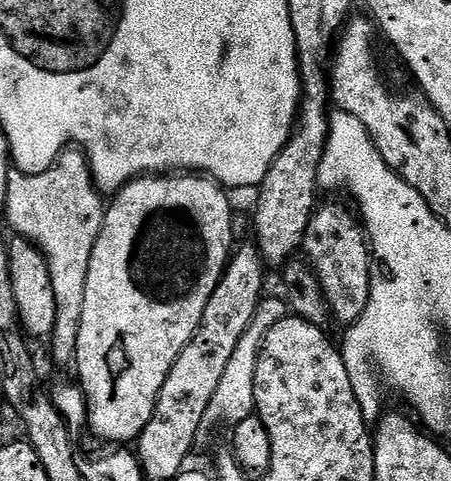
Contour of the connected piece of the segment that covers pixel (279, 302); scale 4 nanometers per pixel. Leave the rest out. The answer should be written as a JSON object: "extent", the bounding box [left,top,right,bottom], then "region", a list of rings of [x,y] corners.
{"extent":[202,296,288,432],"region":[[[266,296],[258,303],[256,312],[252,316],[252,324],[248,324],[248,332],[244,332],[244,336],[240,336],[240,344],[236,344],[236,352],[232,352],[232,360],[228,360],[228,369],[224,372],[224,377],[216,388],[216,396],[212,396],[212,404],[208,404],[208,412],[202,421],[203,431],[208,432],[213,426],[220,425],[221,422],[227,422],[227,424],[239,422],[255,413],[256,364],[262,351],[262,342],[268,331],[276,328],[276,324],[280,324],[280,320],[288,317],[287,303],[281,297],[278,298]]]}

